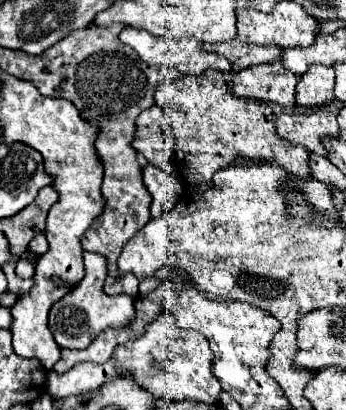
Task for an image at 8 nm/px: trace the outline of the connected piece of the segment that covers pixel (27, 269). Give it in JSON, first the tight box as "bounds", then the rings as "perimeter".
{"bounds":[16,257,34,279],"perimeter":[[[22,257],[22,259],[16,263],[16,275],[22,277],[22,279],[32,277],[32,275],[34,275],[34,263],[32,263],[30,259],[24,259],[24,257]]]}

